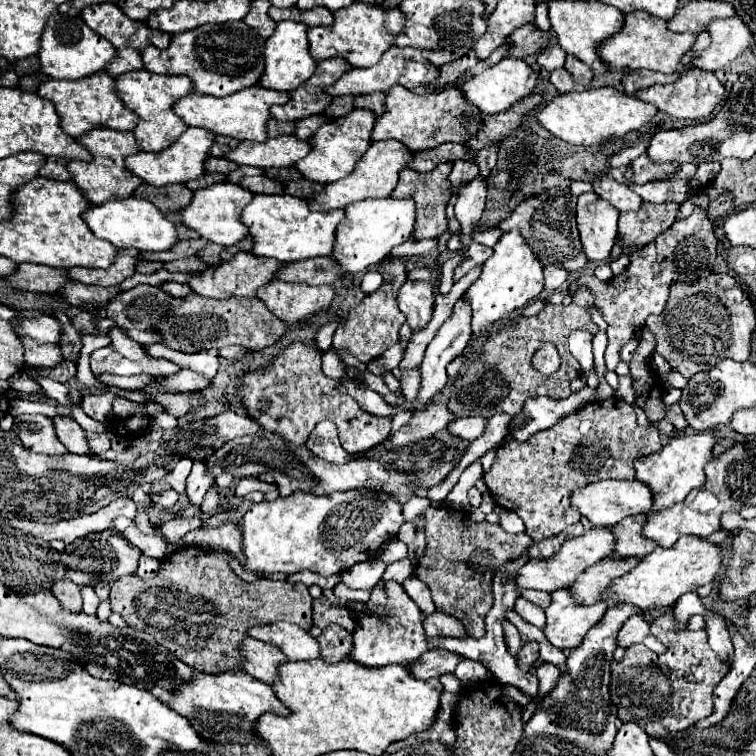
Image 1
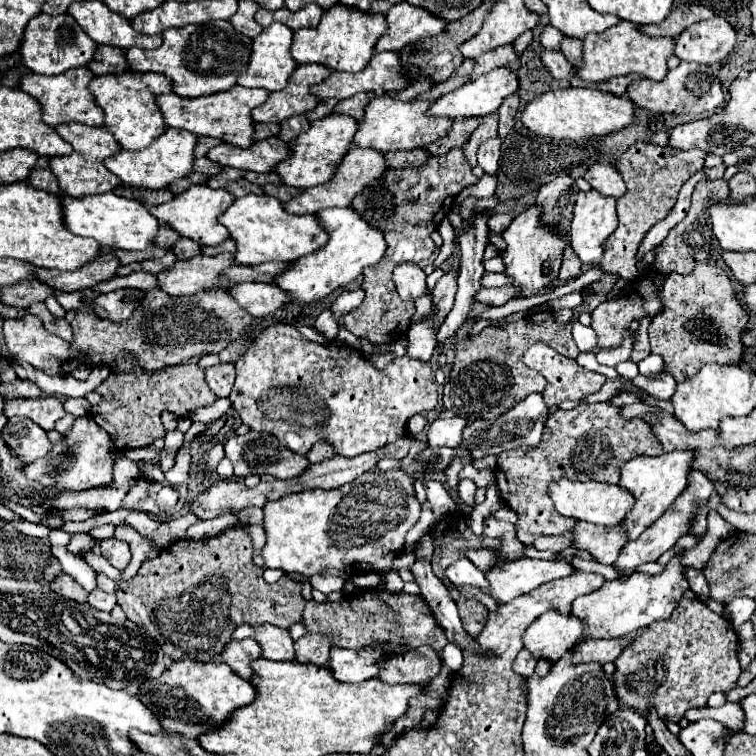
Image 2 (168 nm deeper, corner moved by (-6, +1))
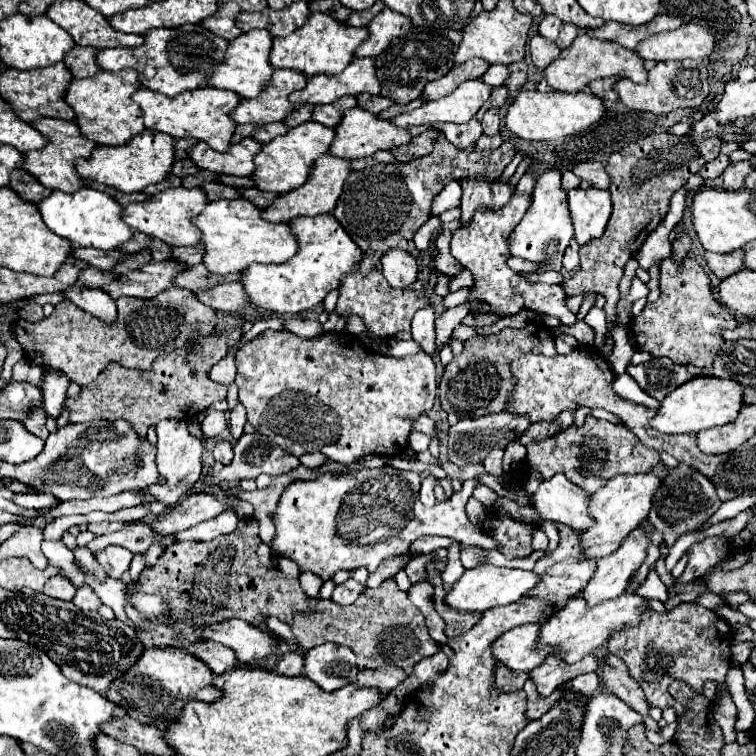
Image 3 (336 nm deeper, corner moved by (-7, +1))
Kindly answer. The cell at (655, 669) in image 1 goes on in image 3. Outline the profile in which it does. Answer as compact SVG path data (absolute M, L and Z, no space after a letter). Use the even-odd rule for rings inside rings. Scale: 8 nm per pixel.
M680 603L670 613L644 613L644 621L636 629L626 629L624 633L614 633L612 641L608 641L608 651L618 655L626 667L632 671L632 679L640 683L646 693L646 699L652 707L668 709L672 707L676 715L682 715L686 707L670 697L668 687L678 677L672 671L684 671L684 681L696 693L704 693L706 681L716 681L717 720L724 731L724 741L732 743L737 733L734 730L736 705L726 687L726 675L732 665L732 647L734 633L732 627L718 617L712 609L706 609L698 603Z

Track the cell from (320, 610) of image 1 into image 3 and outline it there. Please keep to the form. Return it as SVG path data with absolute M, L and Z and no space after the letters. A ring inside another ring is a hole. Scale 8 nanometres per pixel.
M394 579L384 581L376 589L365 589L356 603L348 607L342 607L334 601L310 597L308 613L300 613L300 611L294 613L290 627L298 643L306 651L326 641L350 647L356 655L356 663L360 665L360 669L376 669L394 663L410 671L424 657L430 657L440 651L440 643L436 643L428 635L424 615L420 613L418 607L412 605L408 593L398 589Z

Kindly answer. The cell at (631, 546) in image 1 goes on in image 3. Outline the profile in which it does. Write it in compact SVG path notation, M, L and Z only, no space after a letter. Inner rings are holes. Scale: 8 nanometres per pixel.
M556 523L556 527L558 527L558 533L560 533L560 545L550 555L538 559L538 563L534 565L534 571L544 575L544 581L540 581L540 585L536 585L536 589L532 589L532 593L528 593L528 595L538 595L540 599L552 601L554 605L562 607L570 595L582 591L584 585L588 585L590 577L596 571L596 559L584 557L580 531L574 531L572 527L560 525L560 523Z

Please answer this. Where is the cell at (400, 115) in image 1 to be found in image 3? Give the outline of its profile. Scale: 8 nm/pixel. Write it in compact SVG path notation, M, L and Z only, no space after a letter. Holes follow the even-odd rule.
M354 107L348 109L348 113L344 113L340 125L336 127L336 137L332 141L332 155L336 157L348 157L348 159L360 159L360 157L368 157L374 155L380 149L392 149L392 147L400 147L400 145L408 145L414 137L410 135L408 129L402 129L398 125L394 125L390 119L382 119L378 117L378 113L366 111L362 107Z

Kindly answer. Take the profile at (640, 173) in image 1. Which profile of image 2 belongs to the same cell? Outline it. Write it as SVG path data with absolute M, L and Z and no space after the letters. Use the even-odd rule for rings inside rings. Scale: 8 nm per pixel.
M647 141L631 145L625 153L621 153L615 161L615 169L623 177L627 185L627 193L617 199L617 217L619 217L619 227L611 237L607 237L603 249L603 259L599 261L599 269L603 275L617 275L621 279L633 279L637 275L637 249L639 243L643 241L645 233L661 221L671 207L675 205L677 193L681 185L691 177L691 171L699 171L703 167L707 153L701 149L689 149L689 151L679 151L671 149L669 145L659 147Z

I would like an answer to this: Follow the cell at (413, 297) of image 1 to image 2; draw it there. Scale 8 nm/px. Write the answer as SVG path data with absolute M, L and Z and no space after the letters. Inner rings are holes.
M411 261L397 265L395 271L393 271L395 289L397 289L397 293L403 301L415 301L417 297L421 297L427 289L425 279L427 277L425 277L423 269L417 263L411 263Z

